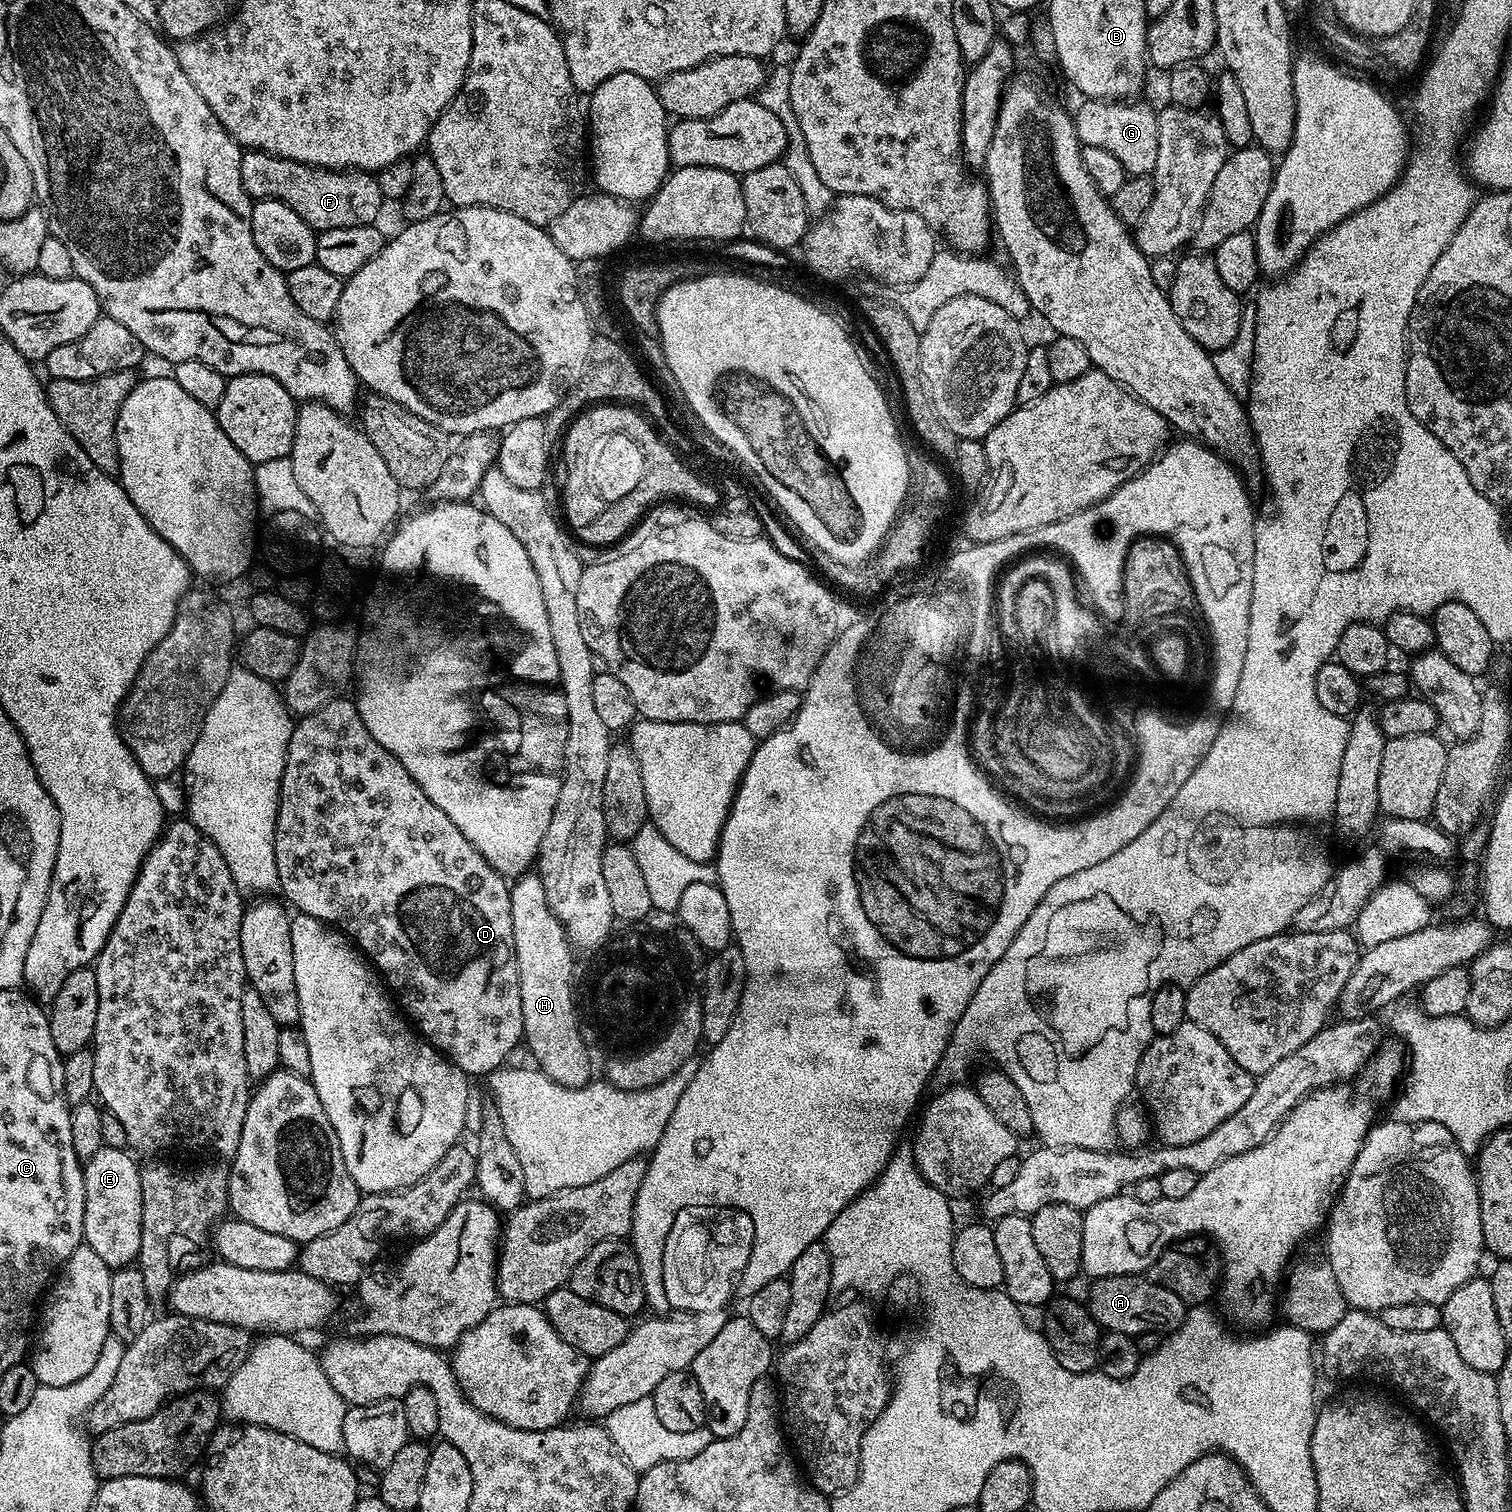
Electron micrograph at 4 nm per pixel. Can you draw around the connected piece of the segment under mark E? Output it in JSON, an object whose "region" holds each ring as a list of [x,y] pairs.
{"region":[[[103,1146],[89,1160],[83,1161],[84,1169],[84,1243],[90,1246],[90,1250],[94,1250],[94,1254],[98,1254],[98,1258],[102,1258],[102,1262],[106,1262],[106,1266],[113,1270],[117,1268],[129,1267],[139,1257],[140,1247],[142,1246],[142,1178],[140,1177],[141,1165],[132,1161],[133,1153],[124,1148],[107,1148]]]}

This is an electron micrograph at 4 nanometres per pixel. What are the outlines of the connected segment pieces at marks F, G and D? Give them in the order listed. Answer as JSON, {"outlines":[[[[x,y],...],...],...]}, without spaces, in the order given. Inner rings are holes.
{"outlines":[[[[255,150],[245,151],[241,155],[240,169],[242,170],[242,186],[253,201],[277,200],[290,206],[290,210],[294,210],[294,214],[298,214],[298,218],[302,218],[302,222],[309,224],[318,234],[326,230],[338,230],[342,226],[376,224],[379,221],[380,207],[385,207],[386,204],[382,190],[378,190],[375,175],[371,172],[315,168],[309,164],[294,162],[290,158],[278,158]]],[[[1089,100],[1074,108],[1076,121],[1076,133],[1084,148],[1097,148],[1107,150],[1114,154],[1118,162],[1128,171],[1129,176],[1151,176],[1154,170],[1154,162],[1158,162],[1158,122],[1156,121],[1157,109],[1148,104],[1136,104],[1140,102],[1125,102],[1123,100]]],[[[337,698],[326,702],[310,715],[301,716],[295,721],[282,770],[280,805],[274,834],[274,858],[278,862],[279,891],[284,892],[283,899],[293,909],[296,907],[295,911],[299,915],[318,918],[322,923],[343,932],[349,941],[356,945],[374,965],[383,983],[394,993],[403,1015],[433,1048],[457,1064],[465,1076],[487,1077],[495,1068],[505,1067],[512,1051],[521,1047],[524,1038],[522,990],[518,982],[514,926],[510,918],[509,881],[494,871],[490,862],[486,862],[486,858],[482,858],[482,854],[474,850],[466,834],[462,834],[462,830],[458,830],[458,826],[454,826],[454,822],[450,822],[450,818],[446,818],[446,814],[438,810],[438,806],[434,806],[434,802],[430,802],[426,794],[422,794],[422,786],[418,786],[418,782],[414,782],[414,778],[406,774],[406,766],[402,766],[402,762],[398,762],[398,758],[394,758],[394,754],[386,750],[386,746],[378,746],[374,734],[366,730],[366,722],[362,722],[362,714],[358,714],[355,703],[351,699],[344,699]]]]}

